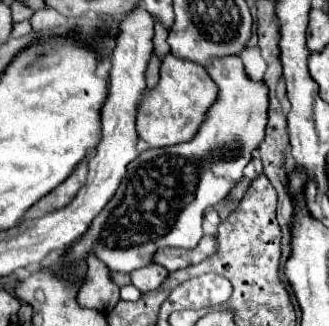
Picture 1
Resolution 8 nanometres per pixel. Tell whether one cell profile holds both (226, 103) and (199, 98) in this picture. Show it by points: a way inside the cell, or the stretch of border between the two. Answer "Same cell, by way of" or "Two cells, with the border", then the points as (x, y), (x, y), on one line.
Two cells, with the border (172, 146), (189, 142), (189, 140), (196, 136), (202, 123), (206, 120), (210, 107), (218, 98), (219, 87), (209, 76), (207, 69)

